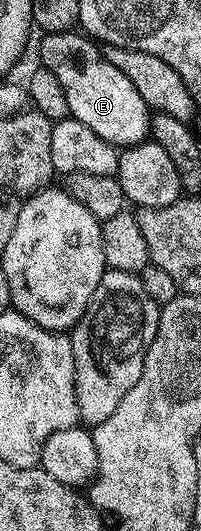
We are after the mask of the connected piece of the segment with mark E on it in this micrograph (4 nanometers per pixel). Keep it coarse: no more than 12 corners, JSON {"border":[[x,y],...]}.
{"border":[[90,36],[40,37],[72,118],[118,149],[146,142],[149,106]]}

